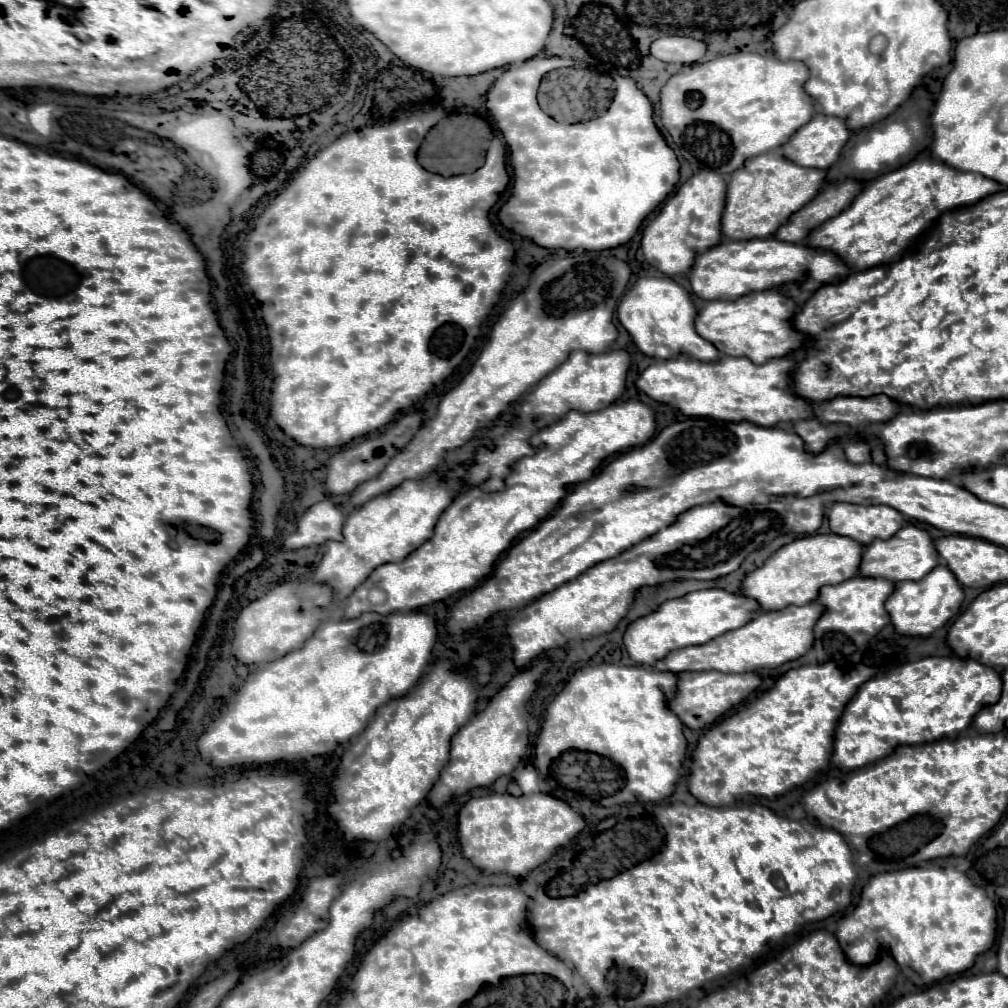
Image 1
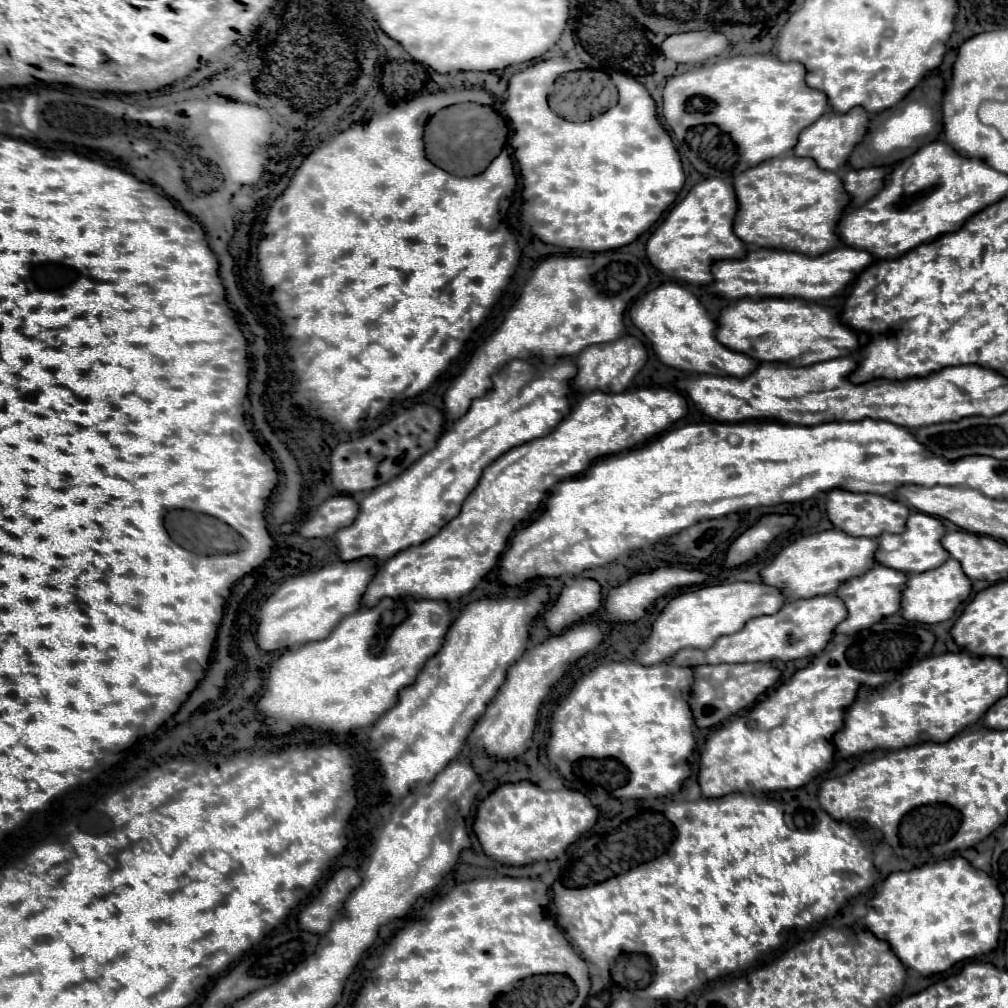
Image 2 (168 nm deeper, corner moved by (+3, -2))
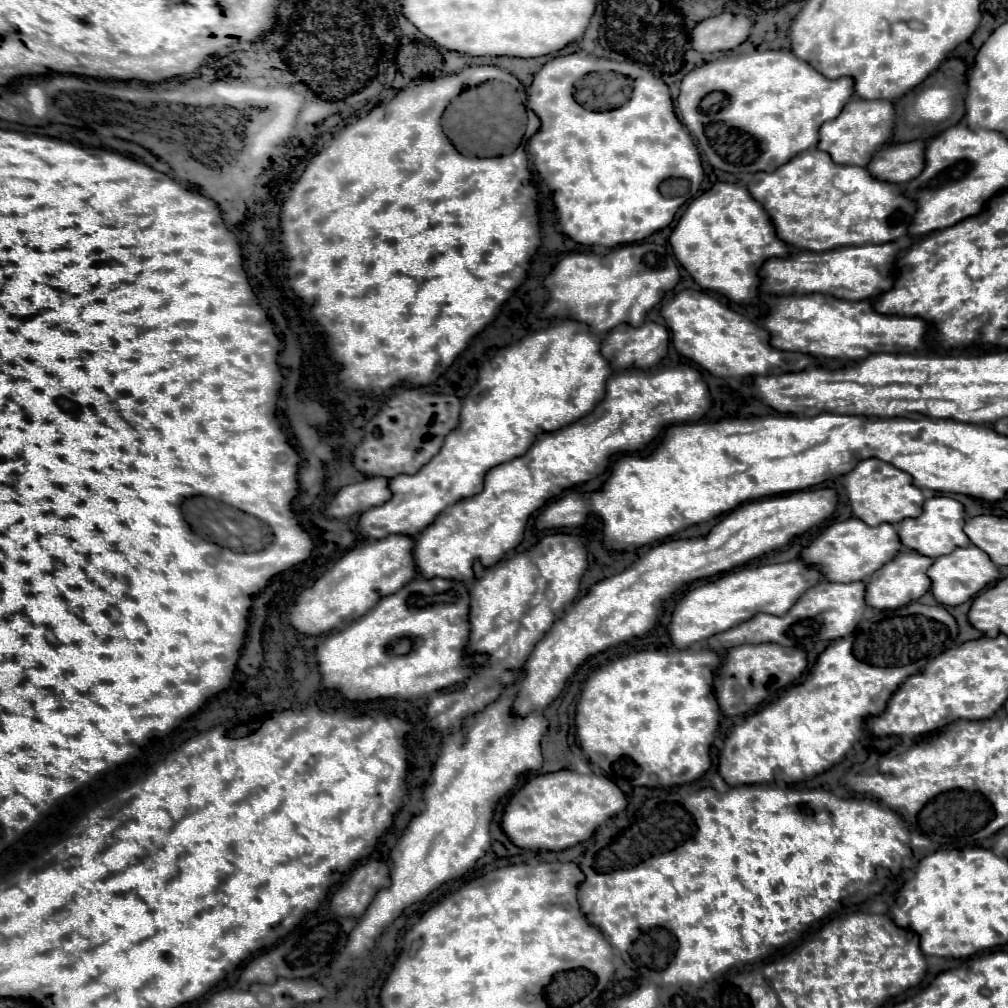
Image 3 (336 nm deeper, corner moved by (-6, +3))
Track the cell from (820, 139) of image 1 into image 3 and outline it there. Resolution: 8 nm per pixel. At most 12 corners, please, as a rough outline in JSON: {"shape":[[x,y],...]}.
{"shape":[[852,98],[820,126],[836,164],[866,166],[888,140],[888,100]]}

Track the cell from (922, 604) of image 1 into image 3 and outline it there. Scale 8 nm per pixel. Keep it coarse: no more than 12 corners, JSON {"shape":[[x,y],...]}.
{"shape":[[970,544],[926,574],[938,604],[960,606],[998,578]]}

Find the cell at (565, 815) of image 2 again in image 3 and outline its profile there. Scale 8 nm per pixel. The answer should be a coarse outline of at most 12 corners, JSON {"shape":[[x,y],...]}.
{"shape":[[532,774],[500,826],[518,848],[558,852],[622,812],[604,776]]}

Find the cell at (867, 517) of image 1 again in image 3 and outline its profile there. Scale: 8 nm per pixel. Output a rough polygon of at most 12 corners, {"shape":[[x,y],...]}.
{"shape":[[876,458],[844,476],[868,526],[922,514],[922,490]]}

